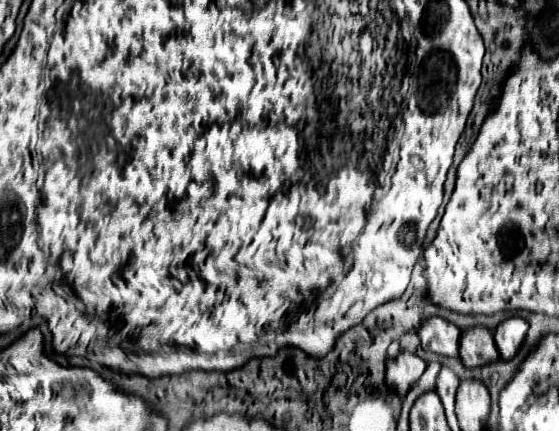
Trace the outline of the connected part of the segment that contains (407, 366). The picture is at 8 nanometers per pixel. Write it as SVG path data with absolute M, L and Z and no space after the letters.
M401 350L395 358L385 360L385 384L403 398L411 384L423 374L423 370L425 370L423 358Z

